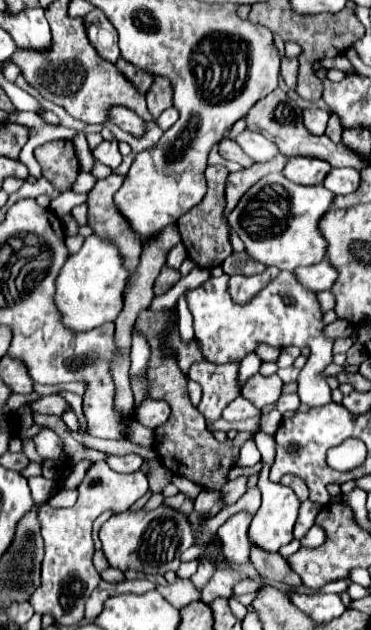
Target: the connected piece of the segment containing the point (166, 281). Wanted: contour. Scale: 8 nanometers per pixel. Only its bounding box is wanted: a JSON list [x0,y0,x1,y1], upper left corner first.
[155,265,181,295]

